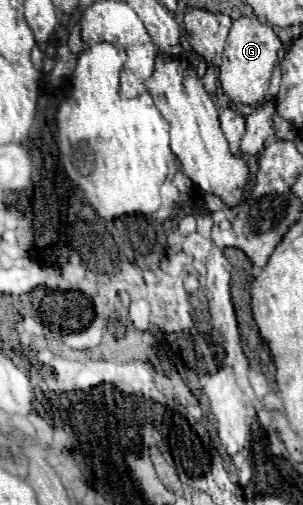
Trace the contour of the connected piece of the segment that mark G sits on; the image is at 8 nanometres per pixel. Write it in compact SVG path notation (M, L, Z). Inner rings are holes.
M240 17L232 21L226 45L224 45L224 61L220 65L220 83L224 93L234 101L234 103L244 103L244 105L256 105L264 99L268 91L268 83L274 71L274 65L278 63L278 49L282 47L280 39L276 33L260 23L258 19L250 17Z

